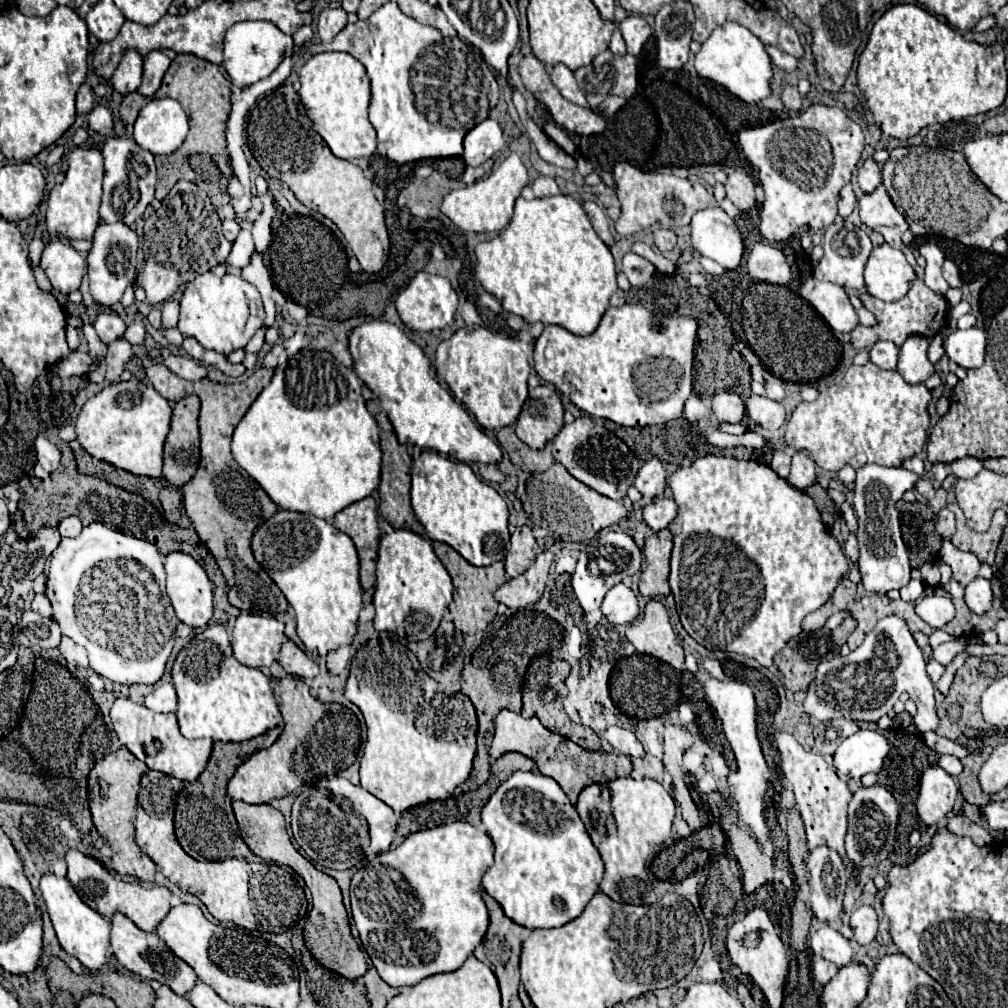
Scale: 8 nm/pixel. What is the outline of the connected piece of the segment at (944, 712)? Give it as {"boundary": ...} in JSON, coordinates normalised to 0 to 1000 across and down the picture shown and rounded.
{"boundary":[[[960,653],[958,659],[948,665],[946,677],[942,681],[940,690],[931,702],[931,728],[942,734],[948,734],[958,722],[974,722],[978,724],[978,716],[972,706],[972,688],[980,681],[980,671],[972,669],[970,657]]]}

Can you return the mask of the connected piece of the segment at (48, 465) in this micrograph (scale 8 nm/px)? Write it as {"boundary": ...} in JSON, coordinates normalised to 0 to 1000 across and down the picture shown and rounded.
{"boundary":[[[36,433],[34,442],[36,442],[36,454],[42,460],[42,464],[48,468],[54,468],[60,460],[60,446],[44,433]]]}

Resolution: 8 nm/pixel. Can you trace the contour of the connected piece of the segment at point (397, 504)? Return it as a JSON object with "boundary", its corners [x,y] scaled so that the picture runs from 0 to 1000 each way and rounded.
{"boundary":[[[367,397],[365,407],[371,411],[371,415],[373,415],[375,423],[377,423],[377,440],[379,440],[379,448],[381,448],[381,452],[379,452],[379,478],[375,482],[375,490],[377,490],[375,506],[379,510],[379,514],[383,514],[391,524],[403,524],[403,526],[409,526],[409,528],[413,528],[417,532],[423,532],[421,522],[415,518],[415,514],[411,512],[411,506],[407,502],[409,454],[404,448],[404,442],[393,437],[391,425],[389,425],[383,409],[375,403],[375,397]]]}

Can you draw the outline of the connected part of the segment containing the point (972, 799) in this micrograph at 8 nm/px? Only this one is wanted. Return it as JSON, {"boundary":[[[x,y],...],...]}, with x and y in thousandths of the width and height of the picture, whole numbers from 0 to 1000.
{"boundary":[[[994,730],[978,732],[978,734],[976,734],[976,742],[972,744],[972,748],[968,748],[968,750],[962,748],[962,752],[966,752],[966,754],[954,754],[956,764],[954,764],[954,768],[952,768],[952,786],[956,788],[956,792],[958,792],[960,798],[978,800],[980,796],[988,796],[984,790],[976,788],[976,786],[972,784],[972,778],[970,778],[968,768],[970,768],[970,760],[982,750],[984,742],[990,740],[990,738],[994,738],[994,736],[998,736],[998,732],[994,732]]]}

